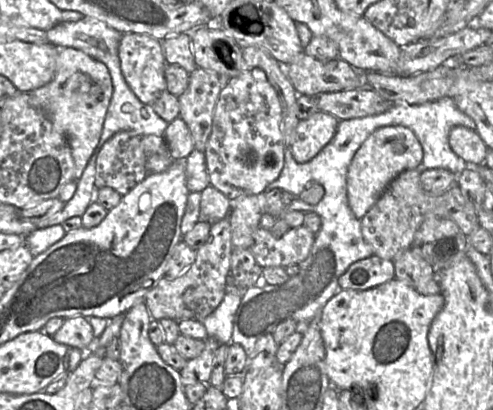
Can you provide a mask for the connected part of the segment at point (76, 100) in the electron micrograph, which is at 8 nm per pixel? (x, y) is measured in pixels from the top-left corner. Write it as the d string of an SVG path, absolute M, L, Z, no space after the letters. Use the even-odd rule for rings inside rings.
M59 48L54 78L45 86L28 94L29 103L41 110L50 119L54 128L67 139L75 163L74 180L78 181L99 144L112 99L113 84L107 66L80 50Z

